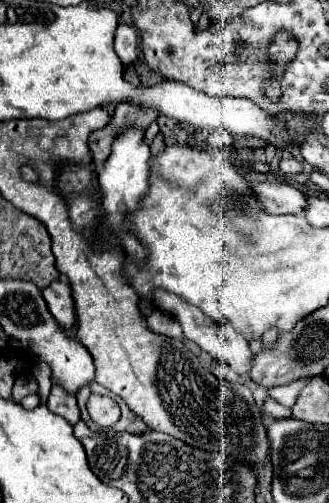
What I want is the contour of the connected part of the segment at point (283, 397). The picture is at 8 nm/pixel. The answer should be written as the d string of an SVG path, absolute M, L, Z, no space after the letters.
M298 379L298 381L292 381L292 383L288 383L288 385L272 387L272 389L268 389L268 395L270 395L274 401L278 401L280 405L284 405L284 407L292 407L292 405L296 403L300 391L308 385L308 381L310 381L310 379Z

